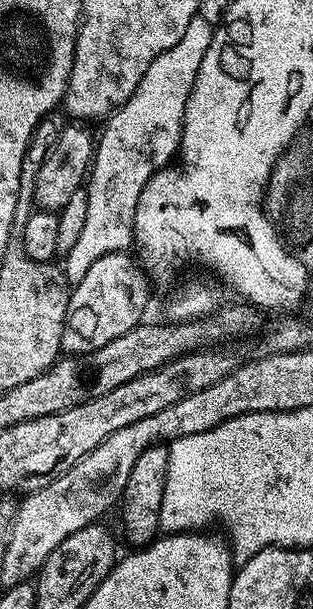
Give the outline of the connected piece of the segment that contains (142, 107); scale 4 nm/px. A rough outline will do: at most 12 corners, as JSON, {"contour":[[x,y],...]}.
{"contour":[[194,16],[105,121],[79,284],[134,242],[142,191],[175,159],[215,25]]}

